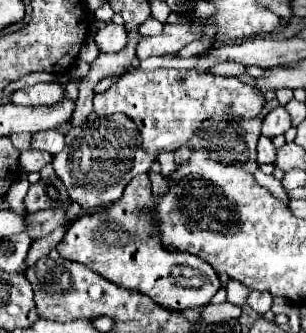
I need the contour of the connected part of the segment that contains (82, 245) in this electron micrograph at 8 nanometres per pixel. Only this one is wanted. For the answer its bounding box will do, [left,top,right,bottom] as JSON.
[57,175,221,311]

